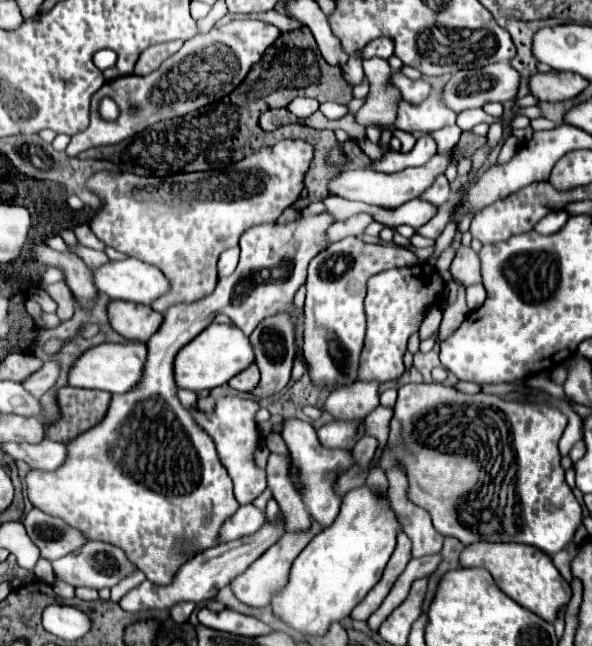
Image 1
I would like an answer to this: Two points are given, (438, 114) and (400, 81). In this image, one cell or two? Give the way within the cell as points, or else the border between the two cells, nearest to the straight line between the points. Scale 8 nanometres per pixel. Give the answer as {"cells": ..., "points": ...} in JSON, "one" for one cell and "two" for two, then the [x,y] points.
{"cells":"two","points":[[402,99],[404,99],[404,101],[408,102],[409,104],[418,105],[422,104],[430,96],[430,93],[434,91]]}

